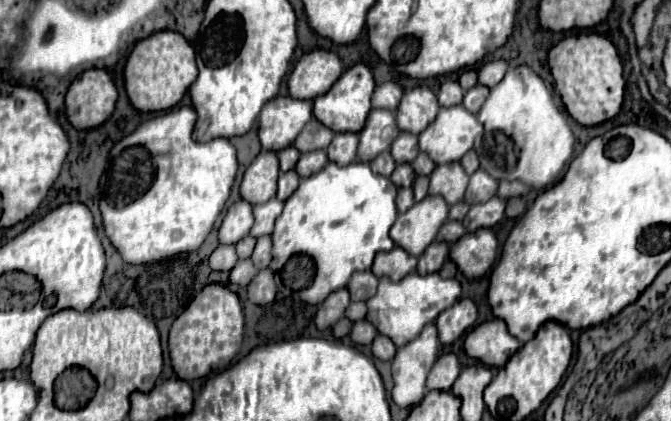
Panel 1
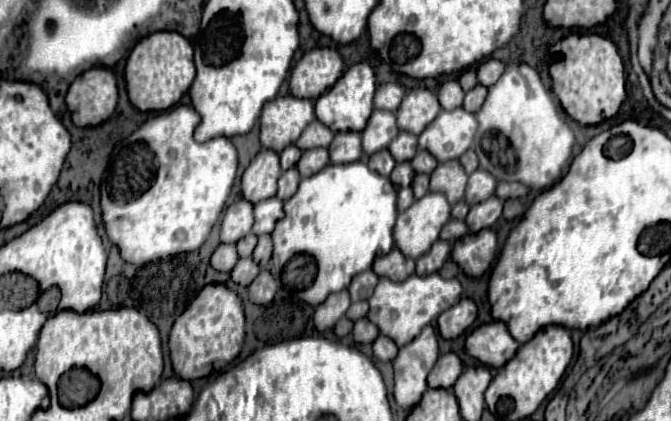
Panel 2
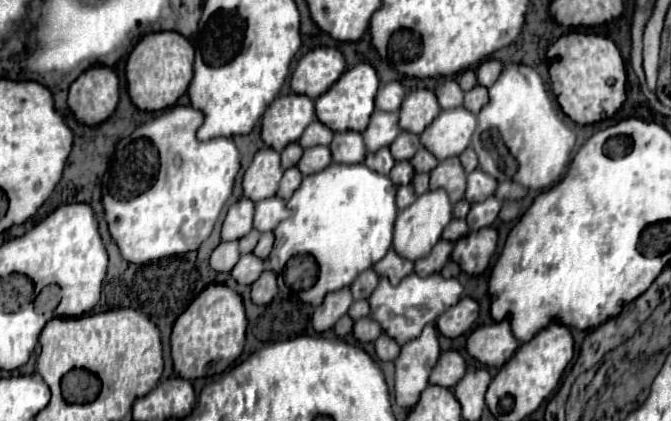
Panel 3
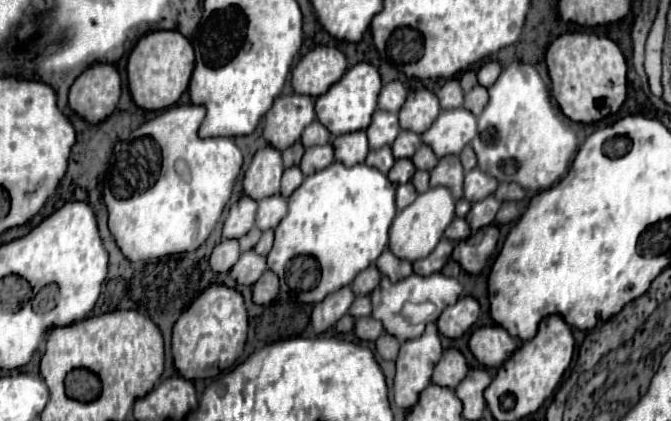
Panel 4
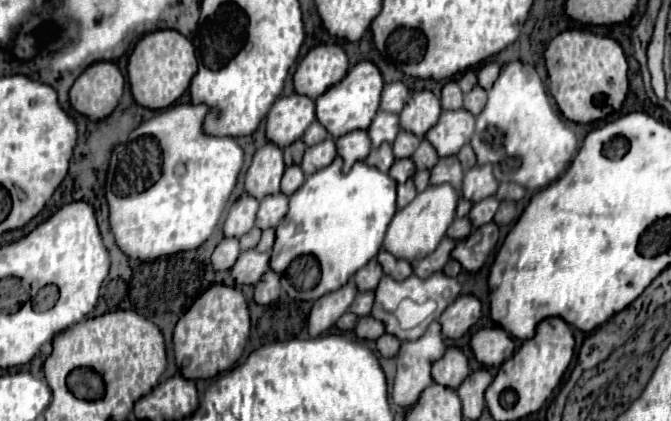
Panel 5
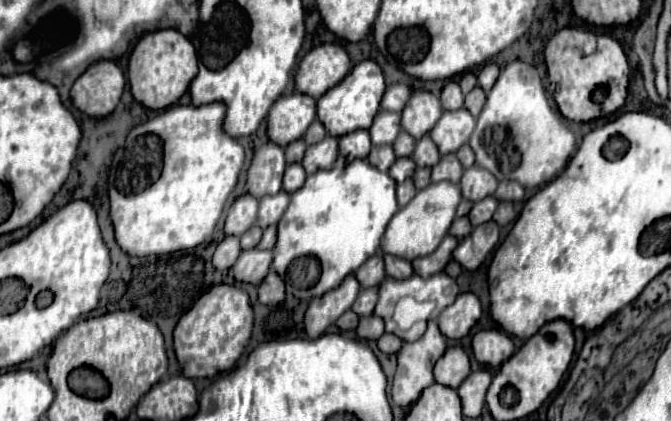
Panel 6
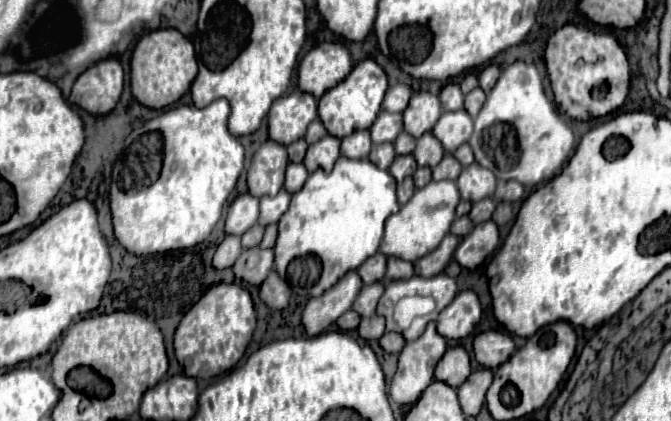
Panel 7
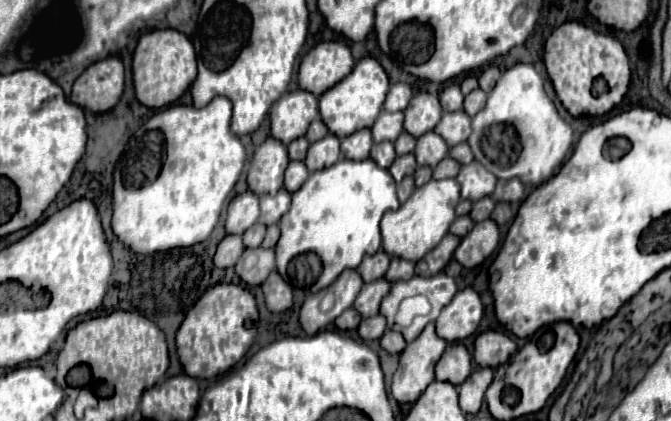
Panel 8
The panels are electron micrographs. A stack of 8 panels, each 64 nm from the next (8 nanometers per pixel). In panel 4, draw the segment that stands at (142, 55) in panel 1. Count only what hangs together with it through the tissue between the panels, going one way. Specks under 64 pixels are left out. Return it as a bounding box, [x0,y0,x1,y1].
[128,32,194,110]

